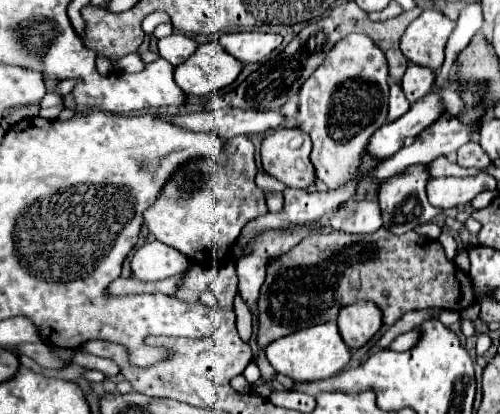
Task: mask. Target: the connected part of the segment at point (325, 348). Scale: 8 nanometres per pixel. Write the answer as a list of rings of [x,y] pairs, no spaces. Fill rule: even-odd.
[[[325,322],[269,342],[265,348],[265,356],[279,374],[285,374],[295,382],[313,382],[341,372],[351,358],[351,350],[345,346],[337,324]]]

